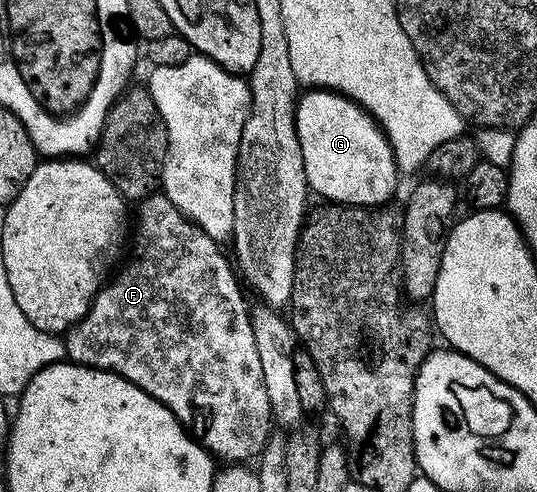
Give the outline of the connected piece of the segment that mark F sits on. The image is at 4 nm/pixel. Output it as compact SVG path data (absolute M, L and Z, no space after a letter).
M150 193L149 197L140 203L140 206L141 219L137 222L137 235L134 238L132 235L131 238L131 246L132 242L134 246L133 259L121 271L118 269L102 285L99 293L93 297L91 308L64 335L63 341L68 361L78 362L81 366L94 366L96 370L109 370L111 373L127 379L131 384L143 388L143 392L147 392L152 398L162 402L180 420L182 426L189 431L189 435L203 449L212 451L213 446L218 446L222 456L229 458L225 460L233 464L241 464L249 460L245 458L256 459L269 438L271 415L267 388L264 387L263 364L259 360L259 348L253 331L251 310L250 307L245 307L245 298L241 295L242 283L239 281L230 259L228 262L221 255L222 247L211 236L207 236L207 232L200 230L195 223L181 214L179 208L175 208L175 204L171 204L171 200L165 197L164 193Z

